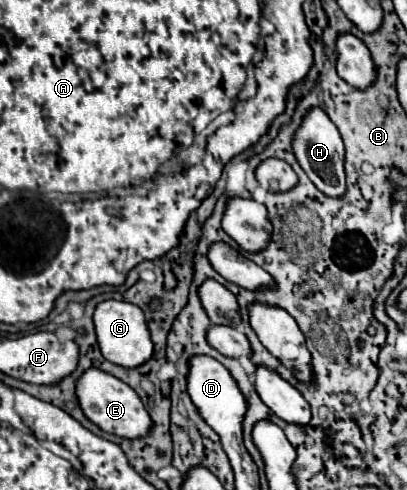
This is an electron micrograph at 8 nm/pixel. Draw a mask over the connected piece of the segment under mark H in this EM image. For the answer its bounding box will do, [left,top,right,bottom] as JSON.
[293,107,347,199]

